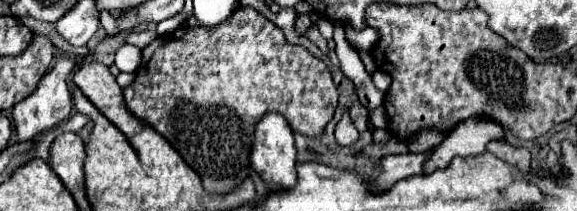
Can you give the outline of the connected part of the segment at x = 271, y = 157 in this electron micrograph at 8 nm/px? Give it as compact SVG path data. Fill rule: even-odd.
M279 113L265 115L255 131L255 143L251 149L251 167L265 183L273 183L279 189L291 189L297 185L297 149L289 123Z

